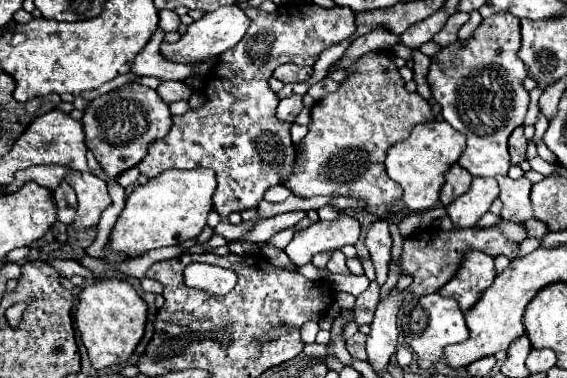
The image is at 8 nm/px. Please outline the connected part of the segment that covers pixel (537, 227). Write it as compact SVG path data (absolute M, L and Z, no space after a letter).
M535 218L529 220L529 222L525 222L525 226L529 230L529 236L537 236L537 238L543 238L547 232L551 232L547 224L543 224L541 220L535 220Z

